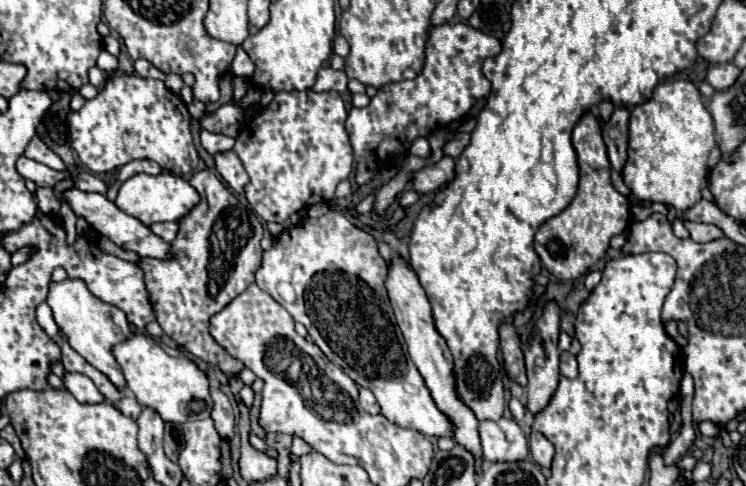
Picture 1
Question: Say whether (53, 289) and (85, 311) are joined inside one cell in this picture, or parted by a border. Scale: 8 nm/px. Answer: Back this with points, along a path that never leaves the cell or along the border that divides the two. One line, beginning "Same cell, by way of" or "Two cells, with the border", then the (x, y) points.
Same cell, by way of (69, 307)

